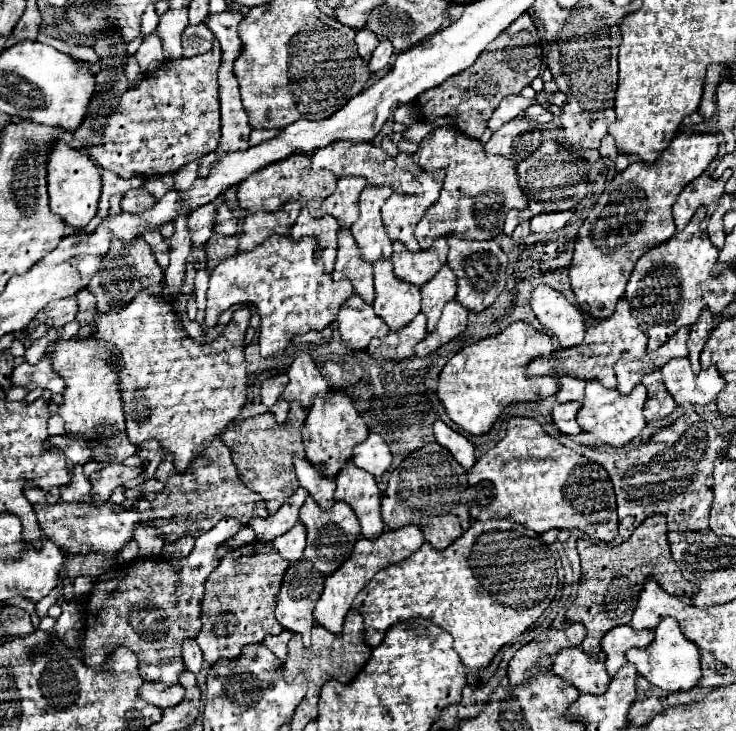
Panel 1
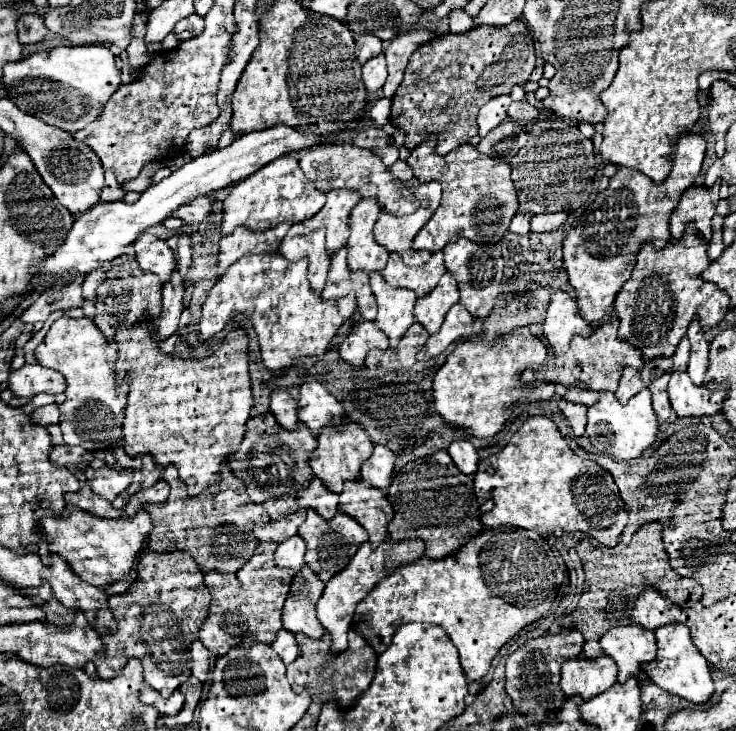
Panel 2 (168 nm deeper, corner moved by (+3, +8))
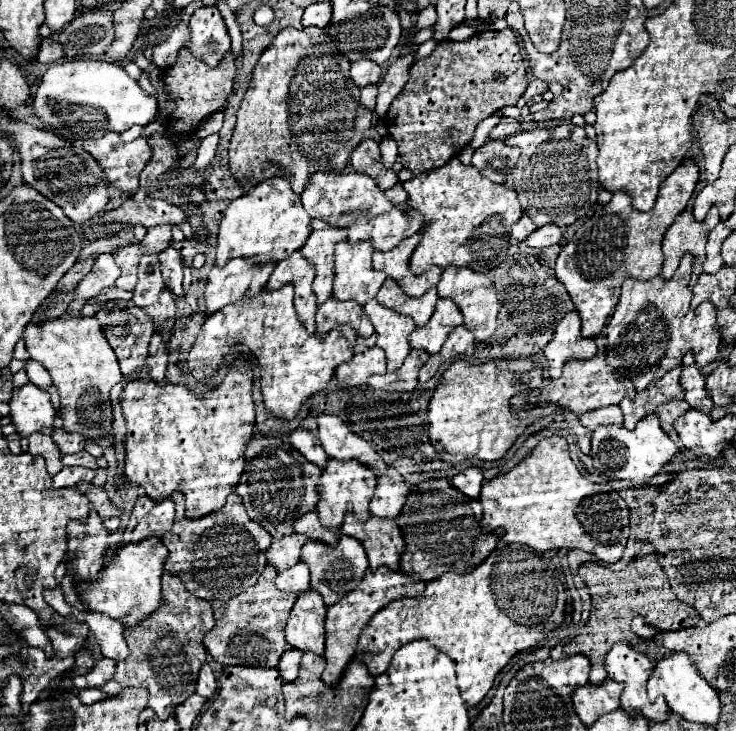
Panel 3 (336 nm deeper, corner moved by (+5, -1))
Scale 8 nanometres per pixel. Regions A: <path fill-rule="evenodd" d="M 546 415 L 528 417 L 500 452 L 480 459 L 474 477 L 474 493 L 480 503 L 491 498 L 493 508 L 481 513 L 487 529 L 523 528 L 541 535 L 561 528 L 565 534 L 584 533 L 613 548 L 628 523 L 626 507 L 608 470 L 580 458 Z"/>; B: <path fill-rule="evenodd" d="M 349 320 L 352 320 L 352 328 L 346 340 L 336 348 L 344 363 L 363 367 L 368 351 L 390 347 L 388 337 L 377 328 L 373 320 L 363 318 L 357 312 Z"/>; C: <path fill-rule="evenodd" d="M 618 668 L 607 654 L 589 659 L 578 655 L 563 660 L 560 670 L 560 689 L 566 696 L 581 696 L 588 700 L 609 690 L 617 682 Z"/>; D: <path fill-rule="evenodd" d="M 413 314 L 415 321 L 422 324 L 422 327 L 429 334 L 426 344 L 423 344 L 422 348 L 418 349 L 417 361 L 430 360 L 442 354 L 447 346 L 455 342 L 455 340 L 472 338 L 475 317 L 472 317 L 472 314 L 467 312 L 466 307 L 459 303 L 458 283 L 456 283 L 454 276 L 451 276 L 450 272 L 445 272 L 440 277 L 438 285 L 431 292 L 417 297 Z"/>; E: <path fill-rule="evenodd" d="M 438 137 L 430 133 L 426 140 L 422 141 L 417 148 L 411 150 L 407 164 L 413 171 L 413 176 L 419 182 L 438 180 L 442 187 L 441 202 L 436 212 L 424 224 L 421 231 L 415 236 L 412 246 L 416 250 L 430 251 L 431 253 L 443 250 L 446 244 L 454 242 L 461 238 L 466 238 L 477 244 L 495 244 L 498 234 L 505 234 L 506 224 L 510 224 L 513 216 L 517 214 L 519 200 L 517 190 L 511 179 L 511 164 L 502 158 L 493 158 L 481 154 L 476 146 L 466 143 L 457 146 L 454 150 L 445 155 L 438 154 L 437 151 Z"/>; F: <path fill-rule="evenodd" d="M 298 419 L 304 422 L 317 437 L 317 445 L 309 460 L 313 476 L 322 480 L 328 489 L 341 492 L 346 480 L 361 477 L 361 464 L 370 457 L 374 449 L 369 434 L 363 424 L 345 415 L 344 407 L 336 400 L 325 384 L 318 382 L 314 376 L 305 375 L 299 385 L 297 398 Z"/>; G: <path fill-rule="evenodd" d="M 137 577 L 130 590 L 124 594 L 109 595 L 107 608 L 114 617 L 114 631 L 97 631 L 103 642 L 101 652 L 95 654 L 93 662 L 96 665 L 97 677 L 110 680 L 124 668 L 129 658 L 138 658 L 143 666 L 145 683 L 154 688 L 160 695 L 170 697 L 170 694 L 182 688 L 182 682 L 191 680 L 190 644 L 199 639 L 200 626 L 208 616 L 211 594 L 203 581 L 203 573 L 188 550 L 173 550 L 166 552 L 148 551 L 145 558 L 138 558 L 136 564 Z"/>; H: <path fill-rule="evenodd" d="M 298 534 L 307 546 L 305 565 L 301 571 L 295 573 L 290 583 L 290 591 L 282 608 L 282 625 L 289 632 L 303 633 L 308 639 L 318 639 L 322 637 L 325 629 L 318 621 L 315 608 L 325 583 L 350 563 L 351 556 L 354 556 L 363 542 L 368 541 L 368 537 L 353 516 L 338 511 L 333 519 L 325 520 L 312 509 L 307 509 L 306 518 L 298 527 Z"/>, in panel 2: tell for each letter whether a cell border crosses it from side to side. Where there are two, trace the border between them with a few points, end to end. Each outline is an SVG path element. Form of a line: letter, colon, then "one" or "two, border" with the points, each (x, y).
A: one
B: one
C: one
D: two, border (458, 303), (455, 303), (446, 312), (437, 330), (429, 335)
E: one
F: two, border (345, 415), (338, 423), (332, 421), (325, 424), (318, 431), (317, 437)
G: one
H: two, border (305, 565), (315, 573), (325, 582)

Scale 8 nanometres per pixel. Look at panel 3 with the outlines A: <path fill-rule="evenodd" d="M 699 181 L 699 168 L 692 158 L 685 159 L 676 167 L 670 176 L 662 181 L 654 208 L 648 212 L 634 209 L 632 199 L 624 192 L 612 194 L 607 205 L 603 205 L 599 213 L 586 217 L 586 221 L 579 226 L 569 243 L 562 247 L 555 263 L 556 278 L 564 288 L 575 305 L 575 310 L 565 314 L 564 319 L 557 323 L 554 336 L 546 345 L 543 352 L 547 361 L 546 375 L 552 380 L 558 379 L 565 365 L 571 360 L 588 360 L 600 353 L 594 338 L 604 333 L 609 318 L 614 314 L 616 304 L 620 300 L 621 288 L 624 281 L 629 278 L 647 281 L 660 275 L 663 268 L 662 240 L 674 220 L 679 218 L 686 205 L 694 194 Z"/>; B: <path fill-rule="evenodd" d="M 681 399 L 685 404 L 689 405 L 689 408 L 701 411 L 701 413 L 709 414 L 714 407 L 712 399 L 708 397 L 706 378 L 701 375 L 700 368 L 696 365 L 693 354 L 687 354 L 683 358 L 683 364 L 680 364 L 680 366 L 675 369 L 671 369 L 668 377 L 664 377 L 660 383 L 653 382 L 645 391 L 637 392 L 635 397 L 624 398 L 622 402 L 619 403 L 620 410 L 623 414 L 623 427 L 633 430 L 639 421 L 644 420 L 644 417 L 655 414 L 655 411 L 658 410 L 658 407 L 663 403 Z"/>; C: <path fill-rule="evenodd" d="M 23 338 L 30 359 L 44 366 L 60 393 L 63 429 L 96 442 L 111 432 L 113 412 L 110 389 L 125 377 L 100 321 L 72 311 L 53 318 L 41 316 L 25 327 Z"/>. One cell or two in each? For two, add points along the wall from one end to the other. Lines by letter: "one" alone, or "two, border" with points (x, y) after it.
A: two, border (575, 309), (580, 320), (580, 333), (585, 337), (593, 338)
B: two, border (683, 364), (678, 380), (683, 390), (682, 398)
C: one

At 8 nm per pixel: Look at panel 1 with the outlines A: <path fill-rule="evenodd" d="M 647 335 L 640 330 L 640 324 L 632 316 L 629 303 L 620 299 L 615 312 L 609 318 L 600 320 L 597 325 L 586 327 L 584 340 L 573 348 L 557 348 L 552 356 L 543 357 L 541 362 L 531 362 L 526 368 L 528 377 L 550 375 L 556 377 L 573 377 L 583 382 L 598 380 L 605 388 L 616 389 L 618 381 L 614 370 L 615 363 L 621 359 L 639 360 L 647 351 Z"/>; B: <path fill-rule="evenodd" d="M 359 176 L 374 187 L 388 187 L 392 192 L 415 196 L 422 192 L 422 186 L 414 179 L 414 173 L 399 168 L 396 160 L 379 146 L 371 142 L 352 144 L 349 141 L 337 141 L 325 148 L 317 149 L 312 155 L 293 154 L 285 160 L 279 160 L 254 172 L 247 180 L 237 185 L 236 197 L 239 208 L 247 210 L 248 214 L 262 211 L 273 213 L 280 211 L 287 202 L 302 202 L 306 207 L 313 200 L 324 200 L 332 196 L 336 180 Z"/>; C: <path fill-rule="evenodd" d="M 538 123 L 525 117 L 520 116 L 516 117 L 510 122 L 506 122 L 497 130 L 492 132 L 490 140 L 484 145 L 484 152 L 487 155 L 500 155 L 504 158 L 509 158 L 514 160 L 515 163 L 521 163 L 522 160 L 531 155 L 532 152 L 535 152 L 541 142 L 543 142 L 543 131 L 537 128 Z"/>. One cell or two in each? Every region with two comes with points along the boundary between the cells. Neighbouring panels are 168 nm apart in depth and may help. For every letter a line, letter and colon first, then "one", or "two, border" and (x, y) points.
A: one
B: two, border (310, 155), (310, 165), (312, 167), (315, 169), (327, 169), (336, 179)
C: one

